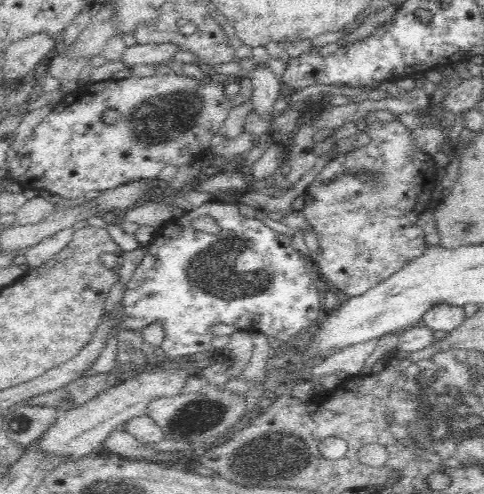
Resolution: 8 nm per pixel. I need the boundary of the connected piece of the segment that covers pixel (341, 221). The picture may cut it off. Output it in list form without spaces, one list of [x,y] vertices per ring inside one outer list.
[[[398,116],[390,122],[369,123],[365,132],[372,141],[360,151],[330,159],[307,186],[302,212],[320,241],[320,249],[311,254],[311,266],[317,277],[349,297],[366,293],[414,258],[419,258],[429,246],[417,220],[432,207],[431,193],[435,191],[436,168],[440,160],[418,150],[411,131]]]

